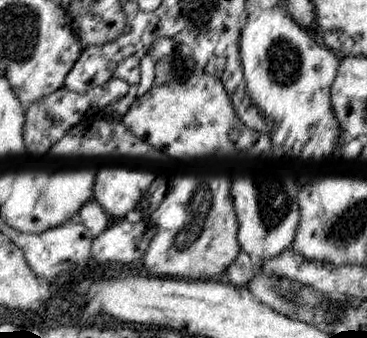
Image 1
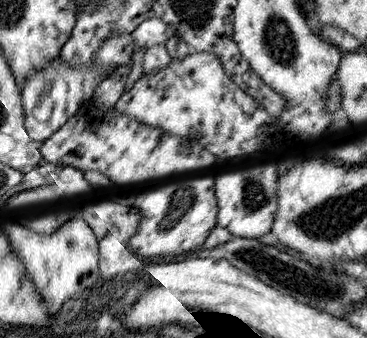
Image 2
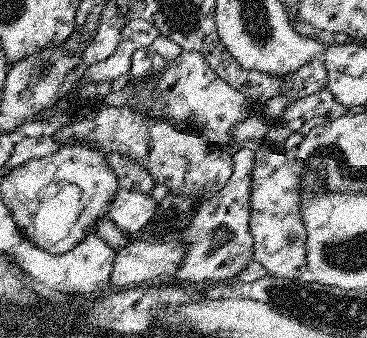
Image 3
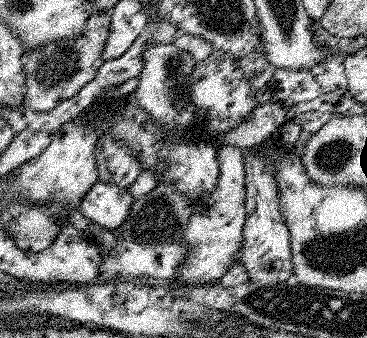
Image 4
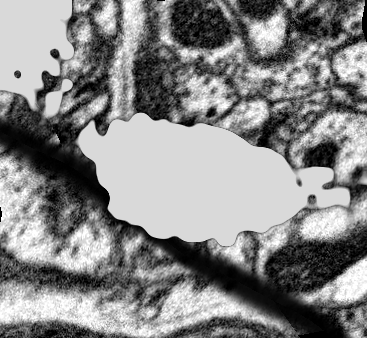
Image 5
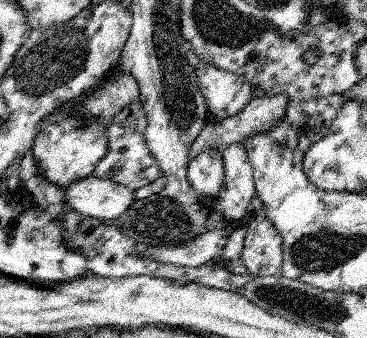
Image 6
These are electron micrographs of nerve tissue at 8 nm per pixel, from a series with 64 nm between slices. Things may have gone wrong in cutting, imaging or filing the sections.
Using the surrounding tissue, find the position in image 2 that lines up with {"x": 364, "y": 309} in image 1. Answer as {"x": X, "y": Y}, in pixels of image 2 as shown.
{"x": 359, "y": 292}

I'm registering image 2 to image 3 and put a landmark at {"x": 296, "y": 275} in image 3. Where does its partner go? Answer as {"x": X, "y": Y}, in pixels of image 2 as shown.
{"x": 258, "y": 235}

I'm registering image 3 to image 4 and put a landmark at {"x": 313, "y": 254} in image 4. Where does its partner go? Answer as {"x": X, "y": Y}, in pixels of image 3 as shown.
{"x": 326, "y": 253}

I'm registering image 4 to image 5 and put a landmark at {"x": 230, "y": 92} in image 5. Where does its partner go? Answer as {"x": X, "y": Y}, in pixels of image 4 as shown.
{"x": 246, "y": 92}

